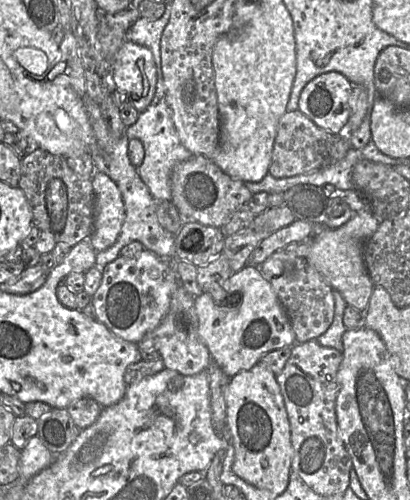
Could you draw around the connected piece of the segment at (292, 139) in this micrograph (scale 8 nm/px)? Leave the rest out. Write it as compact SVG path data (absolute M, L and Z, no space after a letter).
M300 111L286 112L278 122L268 174L286 178L313 173L328 165L328 154L338 134L318 127Z

